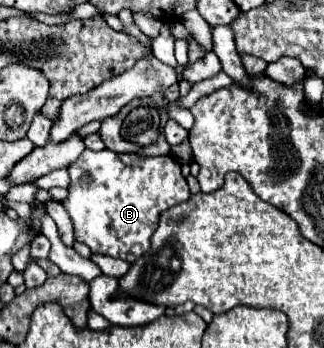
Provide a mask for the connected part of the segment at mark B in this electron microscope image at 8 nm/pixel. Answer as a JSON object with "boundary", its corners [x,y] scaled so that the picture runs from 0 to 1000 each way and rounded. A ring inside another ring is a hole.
{"boundary":[[[262,428],[256,445],[225,474],[213,474],[213,503],[219,537],[213,566],[194,578],[194,589],[231,641],[231,687],[262,698],[281,727],[361,739],[392,756],[410,756],[441,727],[454,727],[460,687],[491,647],[491,618],[509,601],[552,589],[590,566],[577,520],[559,503],[559,474],[528,445],[429,451],[417,440],[349,440],[336,428],[318,428],[306,440]]]}

